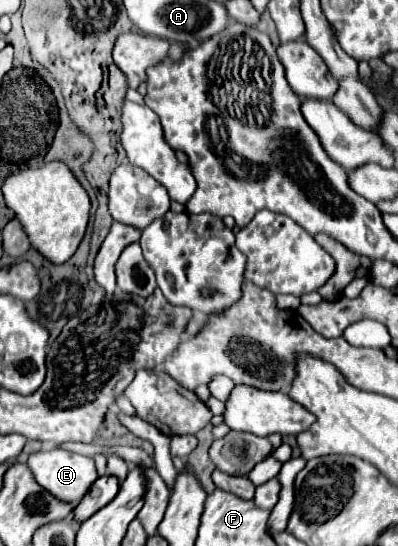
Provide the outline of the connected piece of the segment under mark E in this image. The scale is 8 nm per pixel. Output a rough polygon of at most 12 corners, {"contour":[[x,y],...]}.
{"contour":[[64,449],[30,455],[36,481],[78,503],[98,479],[92,457]]}

